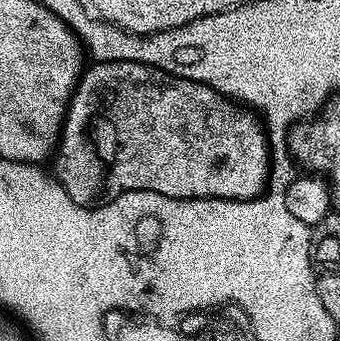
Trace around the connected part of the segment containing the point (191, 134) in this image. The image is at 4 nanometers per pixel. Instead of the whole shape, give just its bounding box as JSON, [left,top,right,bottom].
[53,61,271,208]

